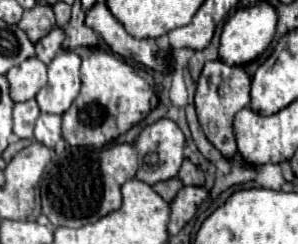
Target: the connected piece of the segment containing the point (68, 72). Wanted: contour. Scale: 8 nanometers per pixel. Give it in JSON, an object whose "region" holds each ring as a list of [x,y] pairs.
{"region":[[[63,50],[53,58],[49,64],[49,82],[37,94],[41,112],[63,114],[73,104],[81,88],[79,66],[81,58],[71,50]]]}

